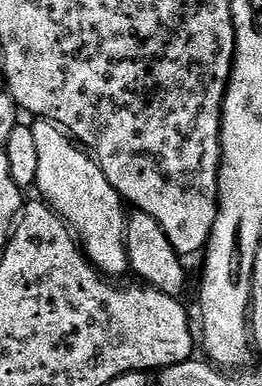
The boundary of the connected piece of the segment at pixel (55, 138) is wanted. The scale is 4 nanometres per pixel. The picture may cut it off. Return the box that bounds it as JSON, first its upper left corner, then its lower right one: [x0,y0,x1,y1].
[31,120,129,280]

